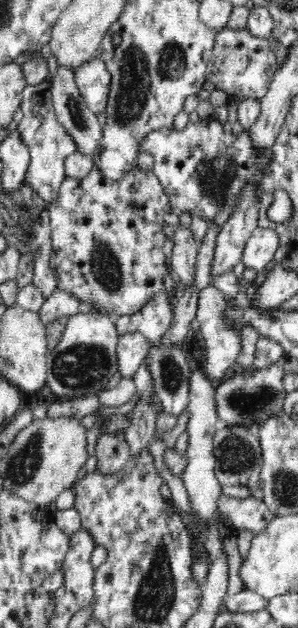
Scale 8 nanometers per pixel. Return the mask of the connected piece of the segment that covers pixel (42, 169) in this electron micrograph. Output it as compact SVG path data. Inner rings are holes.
M46 80L37 85L28 85L22 90L20 107L23 118L18 124L18 131L22 139L28 145L30 160L25 178L34 187L34 191L42 196L47 203L54 201L61 182L66 178L64 161L74 151L77 145L74 138L67 132L67 129L58 122L54 103L52 100L52 82Z

